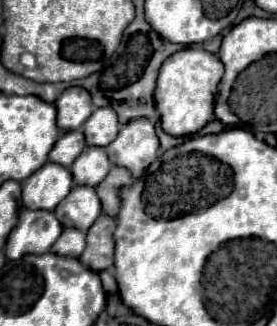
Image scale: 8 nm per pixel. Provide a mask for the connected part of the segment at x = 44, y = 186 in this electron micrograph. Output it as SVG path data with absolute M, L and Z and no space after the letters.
M47 162L23 182L23 206L29 210L53 210L71 188L71 172L65 166Z

